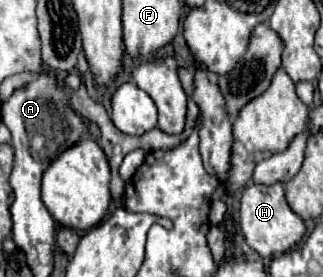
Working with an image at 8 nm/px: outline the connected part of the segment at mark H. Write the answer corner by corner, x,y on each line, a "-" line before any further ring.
249,184
243,194
241,194
241,218
239,218
239,228
241,234
245,236
247,244
263,258
271,258
275,254
289,252
299,244
299,240
305,236
307,226
305,222
289,208
283,186
271,184
271,186
259,186
259,184

